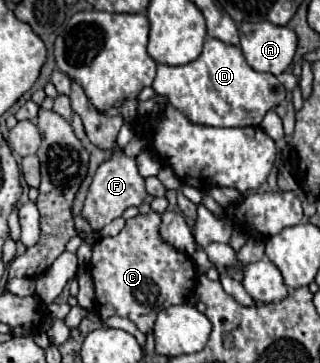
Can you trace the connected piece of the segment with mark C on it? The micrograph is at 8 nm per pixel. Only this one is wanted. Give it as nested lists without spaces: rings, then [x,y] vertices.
[[[136,215],[110,239],[98,239],[92,247],[90,273],[96,289],[96,311],[102,319],[120,315],[130,319],[142,333],[150,333],[156,315],[178,303],[186,303],[196,287],[196,269],[188,255],[164,243],[158,233],[160,215]]]

